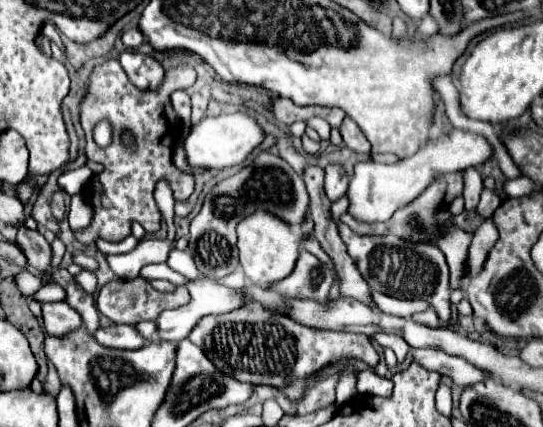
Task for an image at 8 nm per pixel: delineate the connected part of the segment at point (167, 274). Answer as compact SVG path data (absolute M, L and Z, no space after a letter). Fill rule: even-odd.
M147 264L147 266L141 270L141 276L143 276L145 280L153 280L153 278L167 278L167 280L173 282L175 286L181 286L181 284L187 282L181 274L173 272L167 264Z

